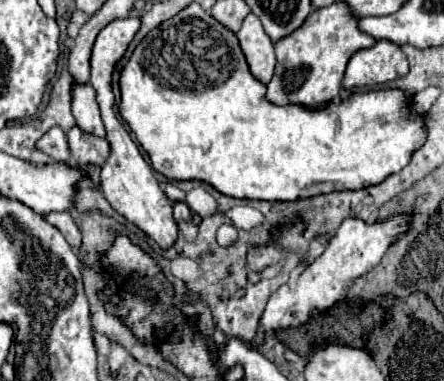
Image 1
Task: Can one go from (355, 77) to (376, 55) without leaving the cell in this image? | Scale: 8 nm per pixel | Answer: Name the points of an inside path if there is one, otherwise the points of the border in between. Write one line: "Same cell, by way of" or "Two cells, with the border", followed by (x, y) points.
Same cell, by way of (358, 57)

